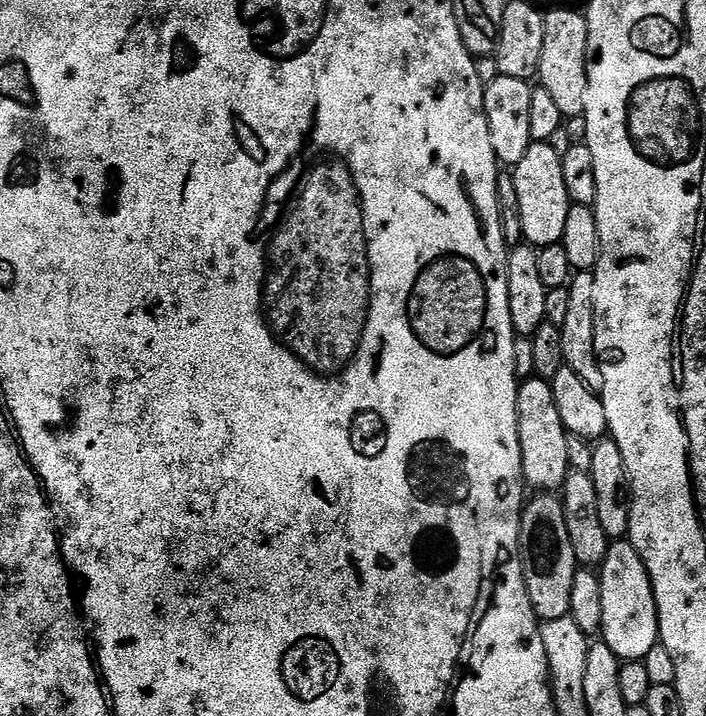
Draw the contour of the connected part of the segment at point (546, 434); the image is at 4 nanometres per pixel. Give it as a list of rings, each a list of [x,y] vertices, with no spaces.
[[[531,378],[519,385],[516,393],[516,413],[518,414],[518,438],[522,446],[522,470],[524,483],[529,489],[540,494],[556,494],[564,487],[564,479],[570,471],[566,442],[570,435],[564,428],[554,402],[554,394],[549,381]]]

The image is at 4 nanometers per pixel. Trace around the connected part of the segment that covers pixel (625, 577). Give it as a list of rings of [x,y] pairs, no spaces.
[[[621,539],[609,543],[604,563],[599,565],[598,575],[602,590],[602,633],[603,643],[614,650],[621,662],[640,662],[658,643],[660,627],[658,610],[652,589],[652,580],[648,577],[642,558],[627,540]]]

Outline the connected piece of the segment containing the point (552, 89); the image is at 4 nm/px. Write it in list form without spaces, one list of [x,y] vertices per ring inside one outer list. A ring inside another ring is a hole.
[[[556,8],[544,17],[544,41],[538,73],[539,87],[550,94],[561,117],[584,115],[584,96],[588,93],[586,66],[588,65],[588,17],[583,11],[571,12]]]

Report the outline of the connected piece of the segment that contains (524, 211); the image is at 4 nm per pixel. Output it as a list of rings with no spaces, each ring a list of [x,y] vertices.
[[[533,142],[526,154],[514,165],[516,172],[510,183],[516,192],[518,225],[531,247],[539,250],[563,241],[566,230],[566,214],[570,207],[566,180],[562,174],[563,159],[554,154],[547,142]]]

